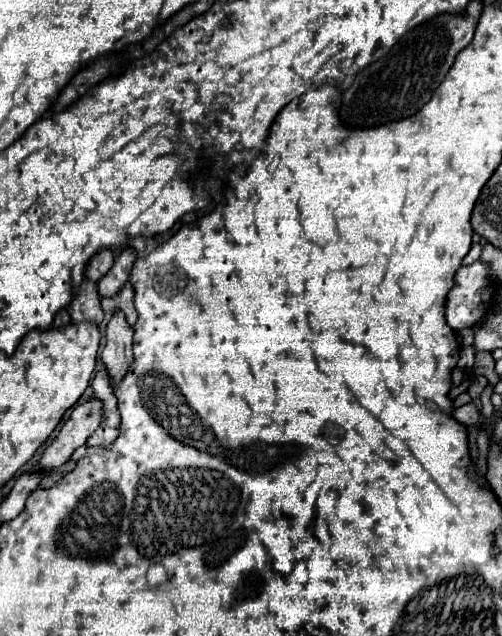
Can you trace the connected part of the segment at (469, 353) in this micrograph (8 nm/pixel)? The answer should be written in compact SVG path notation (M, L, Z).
M465 347L460 353L457 367L461 370L472 369L475 362L476 350L474 347Z

